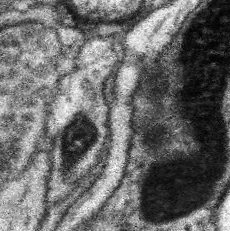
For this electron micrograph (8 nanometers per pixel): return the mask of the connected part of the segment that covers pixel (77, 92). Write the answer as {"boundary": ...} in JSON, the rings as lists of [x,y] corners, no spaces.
{"boundary":[[[93,36],[86,38],[85,43],[80,47],[77,57],[77,66],[71,74],[61,76],[58,84],[58,92],[52,101],[52,111],[48,119],[48,136],[54,138],[54,147],[52,148],[52,169],[49,177],[49,190],[47,198],[49,206],[58,204],[65,200],[78,185],[76,182],[85,178],[93,170],[95,164],[101,158],[101,152],[105,150],[105,145],[109,144],[110,127],[110,107],[107,106],[105,98],[105,82],[113,74],[119,58],[113,49],[113,42],[108,38]]]}

